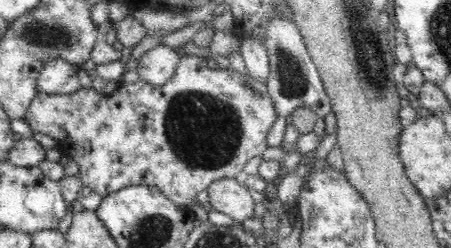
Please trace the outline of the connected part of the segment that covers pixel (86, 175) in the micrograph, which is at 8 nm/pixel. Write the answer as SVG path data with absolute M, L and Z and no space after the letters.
M185 54L181 57L172 79L169 79L162 86L153 86L146 83L143 79L139 79L136 83L119 83L111 95L96 92L94 88L82 88L76 91L76 93L64 95L38 92L32 100L24 118L33 131L39 131L56 140L58 149L62 155L71 157L76 161L82 183L101 196L110 195L123 187L144 184L156 186L162 194L168 196L172 202L176 203L176 206L188 206L191 208L196 195L200 191L206 190L210 183L214 183L217 179L235 178L252 157L262 156L264 150L269 147L267 143L268 131L272 129L272 125L274 125L277 117L278 112L276 111L274 100L270 97L267 90L266 83L253 79L251 76L248 77L248 75L242 76L231 67L228 70L219 68L219 66L217 69L209 68L207 59L198 55Z

